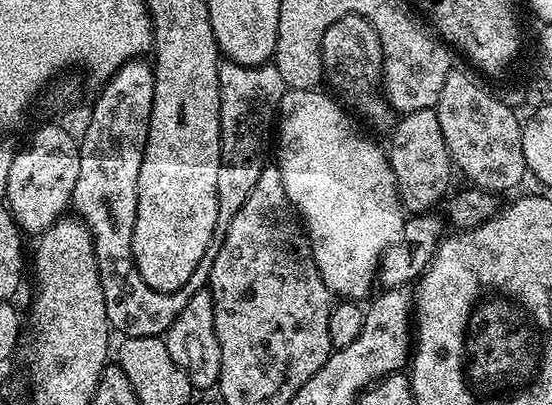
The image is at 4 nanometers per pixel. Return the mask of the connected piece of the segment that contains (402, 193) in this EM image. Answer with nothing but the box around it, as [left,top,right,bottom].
[388,109,452,215]

